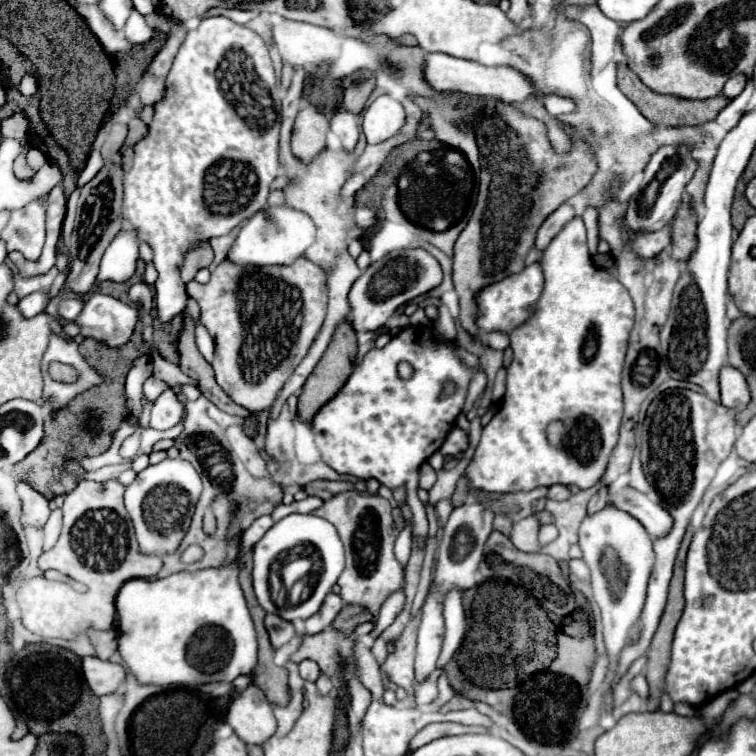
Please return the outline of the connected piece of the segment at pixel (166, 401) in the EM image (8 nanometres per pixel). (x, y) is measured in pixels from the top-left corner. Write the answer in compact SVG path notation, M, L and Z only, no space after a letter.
M165 389L153 403L149 425L153 429L169 429L181 423L181 417L183 417L181 399L177 397L177 393L173 393L173 389Z

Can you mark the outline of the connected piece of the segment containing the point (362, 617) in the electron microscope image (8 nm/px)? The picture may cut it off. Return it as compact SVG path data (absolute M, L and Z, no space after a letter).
M345 607L345 609L335 617L333 627L335 627L337 631L351 633L357 625L361 625L361 623L365 623L365 621L369 621L369 619L371 619L371 615L369 615L365 609L361 609L361 607Z

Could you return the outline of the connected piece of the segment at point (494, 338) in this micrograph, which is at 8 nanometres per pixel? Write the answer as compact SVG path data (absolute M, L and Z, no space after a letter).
M487 333L483 337L483 345L493 347L493 349L507 349L509 347L509 337L505 333Z

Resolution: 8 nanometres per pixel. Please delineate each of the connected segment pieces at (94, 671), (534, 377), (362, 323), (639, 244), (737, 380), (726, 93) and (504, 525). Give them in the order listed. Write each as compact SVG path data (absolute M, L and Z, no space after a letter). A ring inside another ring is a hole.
M83 657L81 659L81 669L85 673L85 681L87 681L89 689L97 697L113 693L125 679L123 665L103 661L99 657Z
M581 217L569 221L559 235L555 235L543 251L541 267L545 273L545 289L537 301L537 309L527 323L519 325L509 335L513 363L507 369L507 393L503 405L483 429L475 455L465 469L465 477L471 485L486 492L516 493L555 484L589 489L603 477L609 455L619 439L623 415L621 369L629 333L633 329L633 301L627 289L607 269L593 265ZM553 421L565 425L559 447L551 445L547 439L547 425ZM567 439L571 439L571 449L565 447Z
M407 249L407 251L393 251L391 255L375 261L367 267L367 271L353 283L349 291L349 323L355 333L377 331L385 325L385 321L395 313L399 305L431 291L443 279L441 267L437 259L427 253L425 249Z
M667 229L655 231L655 233L645 233L645 235L639 235L637 239L631 239L633 249L641 257L653 257L659 251L663 251L665 247L669 247L669 243L671 243L671 237L669 237Z
M731 365L723 367L719 373L719 387L721 387L721 403L729 409L743 409L751 401L749 387L745 375Z
M737 75L737 77L731 77L727 83L725 83L725 87L723 87L723 97L727 97L727 99L735 99L741 91L743 91L743 87L745 87L745 77L743 75Z
M497 515L495 521L493 521L493 529L495 529L495 531L501 531L501 533L507 535L507 537L511 537L513 521L511 521L507 515Z

